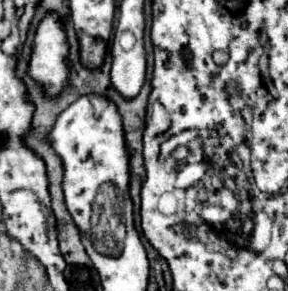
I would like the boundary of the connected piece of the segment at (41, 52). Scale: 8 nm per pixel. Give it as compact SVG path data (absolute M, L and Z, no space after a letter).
M48 13L36 31L28 73L34 79L38 79L38 83L42 83L44 91L50 91L50 95L54 95L52 91L62 91L62 83L66 83L66 75L68 75L66 57L68 57L68 43L66 43L66 35L60 25L60 19L56 13Z

